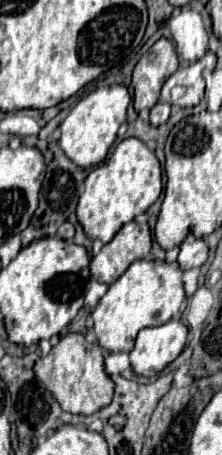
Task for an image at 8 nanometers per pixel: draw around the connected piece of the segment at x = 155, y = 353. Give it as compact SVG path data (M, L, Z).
M180 318L154 328L142 328L136 336L134 350L130 352L132 370L138 376L156 376L184 350L188 328Z

